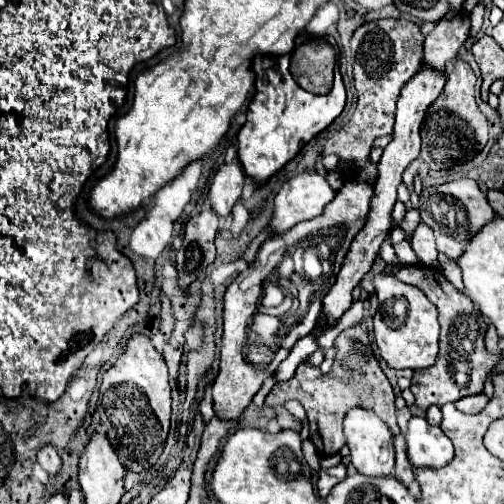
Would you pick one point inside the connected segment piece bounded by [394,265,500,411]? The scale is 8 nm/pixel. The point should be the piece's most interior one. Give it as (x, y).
(462, 327)

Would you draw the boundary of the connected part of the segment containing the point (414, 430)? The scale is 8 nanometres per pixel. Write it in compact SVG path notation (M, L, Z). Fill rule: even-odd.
M412 417L406 431L406 453L414 469L426 467L444 467L454 459L454 447L440 427L432 427L424 417Z

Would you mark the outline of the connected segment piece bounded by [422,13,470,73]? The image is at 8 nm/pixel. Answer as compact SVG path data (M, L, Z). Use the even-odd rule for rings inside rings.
M460 13L452 21L438 23L424 41L422 65L438 73L444 73L448 67L446 63L456 59L458 49L468 39L468 31L470 31L470 19L460 17Z

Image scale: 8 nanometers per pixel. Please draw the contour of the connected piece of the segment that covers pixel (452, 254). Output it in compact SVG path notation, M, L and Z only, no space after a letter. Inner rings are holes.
M440 235L440 237L436 239L436 245L438 245L438 251L440 251L440 253L448 255L448 257L450 257L450 259L454 259L454 261L462 257L464 245L462 245L460 241L456 241L456 239L450 239L450 237Z

